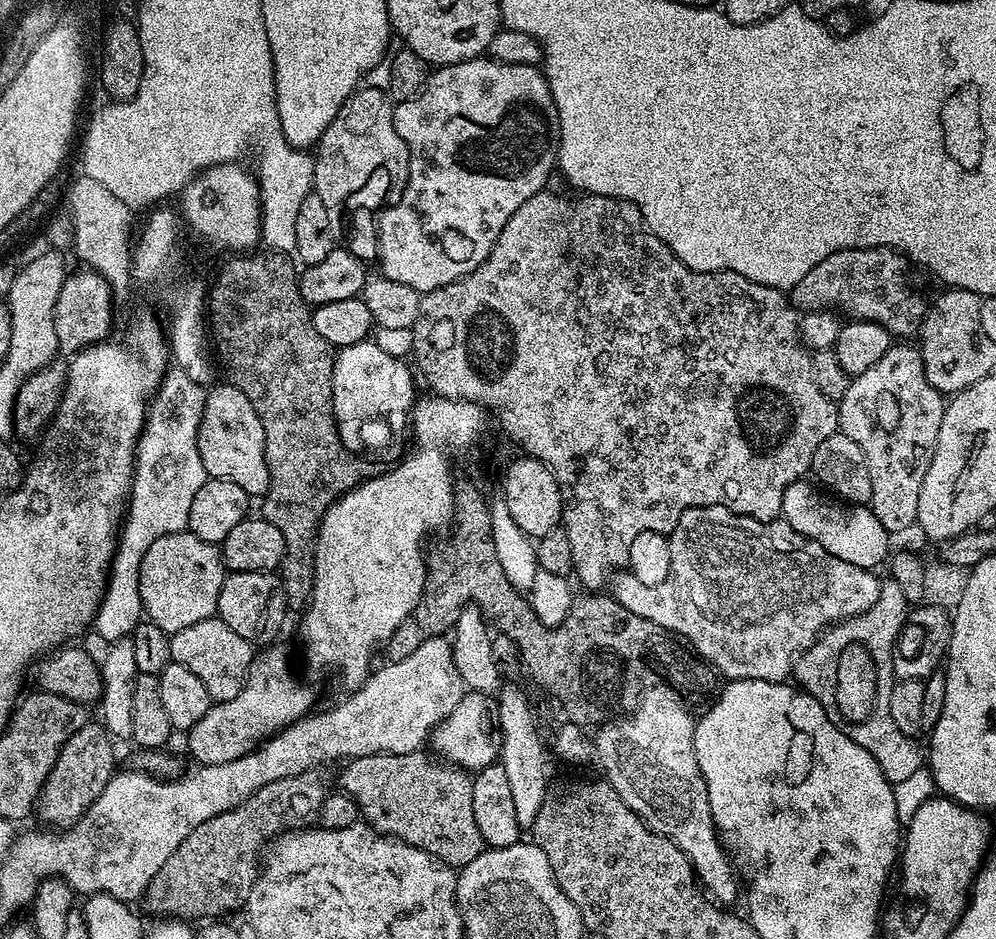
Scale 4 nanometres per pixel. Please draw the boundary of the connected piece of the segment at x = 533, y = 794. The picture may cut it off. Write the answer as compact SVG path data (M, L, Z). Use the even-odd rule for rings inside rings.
M507 684L498 692L498 762L506 770L520 827L528 830L534 818L538 818L538 810L542 810L542 802L550 787L550 780L547 780L550 756L548 752L544 753L544 740L540 737L536 716L528 705L527 694L518 685Z

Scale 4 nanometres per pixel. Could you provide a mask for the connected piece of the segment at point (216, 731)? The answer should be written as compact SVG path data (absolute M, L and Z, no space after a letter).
M265 647L261 651L264 653L261 656L259 653L253 659L248 680L242 686L238 698L230 698L230 702L221 704L213 703L212 708L202 714L202 719L188 729L188 752L196 759L197 765L234 762L234 758L242 758L269 736L275 736L313 711L312 703L316 696L311 686L292 677L287 654L276 647Z

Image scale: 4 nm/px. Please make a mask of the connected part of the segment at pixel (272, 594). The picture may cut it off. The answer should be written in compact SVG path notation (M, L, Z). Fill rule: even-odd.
M228 572L222 582L222 594L218 594L216 616L230 630L242 634L254 646L268 646L284 624L284 612L289 611L284 599L284 587L276 572Z

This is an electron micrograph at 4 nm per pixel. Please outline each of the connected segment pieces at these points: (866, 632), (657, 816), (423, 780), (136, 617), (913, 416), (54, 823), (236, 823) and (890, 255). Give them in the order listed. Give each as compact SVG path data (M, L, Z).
M890 578L885 579L880 585L878 600L874 602L874 606L870 606L870 610L848 620L837 620L835 624L825 628L811 646L801 651L796 657L796 663L792 665L795 683L819 702L822 710L826 710L830 722L843 725L845 721L842 718L842 710L838 710L836 701L836 659L838 654L842 654L842 650L846 650L846 646L851 644L861 644L867 650L876 667L876 705L861 724L845 723L843 730L850 738L854 738L854 742L858 742L858 746L862 746L862 750L870 750L870 758L878 762L882 774L893 786L898 782L906 782L906 778L914 775L914 770L925 767L926 764L921 745L919 748L913 737L902 734L894 718L890 718L890 690L897 681L894 674L894 662L897 659L896 640L908 621L909 611L908 599L906 594L902 594L898 582Z
M667 686L656 687L660 688L650 689L649 687L639 697L634 711L627 718L605 722L595 729L595 759L597 761L600 759L604 763L603 775L608 783L614 786L614 790L618 790L622 802L626 802L626 806L630 806L634 814L644 819L644 823L650 830L654 830L660 836L665 836L670 842L674 842L674 846L678 846L678 850L682 850L682 854L686 854L686 858L692 864L692 869L696 872L696 879L700 881L705 893L721 906L732 906L736 895L739 892L741 895L742 888L738 883L734 865L721 845L716 823L710 814L706 778L702 778L702 770L694 754L696 720L694 716L691 716L693 713L685 697L677 689Z
M424 750L410 754L383 752L373 756L359 756L347 761L341 768L344 769L340 772L339 787L350 798L354 798L354 802L358 802L361 817L377 832L383 832L385 836L392 836L395 840L430 854L453 870L464 868L484 852L486 845L482 830L478 830L478 821L474 818L472 776L465 769L441 762Z
M172 366L165 371L159 388L147 401L144 428L136 444L136 468L132 472L128 507L118 529L116 550L108 568L108 585L104 587L104 597L94 621L94 629L104 642L131 637L141 623L144 616L140 593L142 558L146 558L146 550L150 550L150 545L158 542L158 538L187 529L194 494L198 494L209 479L198 454L205 391L205 385Z
M908 342L897 343L866 374L851 377L846 394L838 402L840 410L839 430L818 446L812 459L811 473L822 486L830 488L841 501L867 505L882 522L889 534L904 532L913 527L918 518L918 494L922 490L922 478L932 461L934 446L938 442L938 426L942 426L945 397L926 378L919 347Z
M89 722L82 726L82 730L74 730L62 746L54 766L44 783L44 789L40 791L38 801L38 816L45 820L45 825L56 830L68 828L80 820L84 811L102 794L106 782L117 771L116 752L112 749L113 737L108 735L103 723Z
M311 768L290 778L278 778L278 782L262 786L262 790L246 798L246 802L242 802L237 808L202 822L202 826L194 826L194 830L186 834L182 846L178 846L178 850L174 850L174 854L170 854L170 858L162 862L162 870L154 874L150 886L143 894L142 904L150 911L157 912L157 917L175 918L185 922L192 922L195 916L204 916L207 912L212 915L209 917L216 918L219 917L216 916L219 912L236 912L239 908L241 911L248 903L250 890L254 890L254 882L260 877L262 853L266 845L283 836L285 832L298 832L319 821L322 804L330 791L330 785L324 781L322 773L323 771Z
M851 248L822 258L798 286L790 289L790 299L801 313L835 310L854 320L869 320L896 338L912 338L920 331L926 300L912 289L904 271L910 267L904 253L895 248Z

